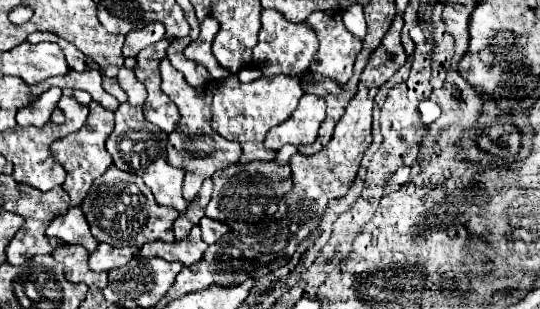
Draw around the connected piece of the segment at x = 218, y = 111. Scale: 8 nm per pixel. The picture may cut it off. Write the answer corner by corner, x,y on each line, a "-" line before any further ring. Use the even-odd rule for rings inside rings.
230,75
226,79
216,81
216,85
214,85
210,125
222,137
238,141
242,145
240,163
250,163
250,161
256,161
256,159
272,161
276,157
276,153
270,151
270,149
264,149
264,145
262,145
264,135
274,125
280,125
282,121
286,121
292,115
300,97
302,97
300,79
292,77
292,75
260,77
252,83
240,83
236,75

